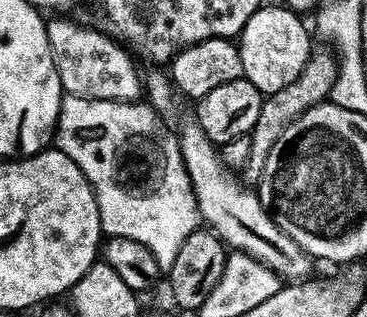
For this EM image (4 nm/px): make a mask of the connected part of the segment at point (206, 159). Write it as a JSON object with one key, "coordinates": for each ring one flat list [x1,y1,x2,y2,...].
{"coordinates":[[190,118,179,126,176,143,180,146,184,174,190,180,192,198,198,203,201,223,227,249,243,252,244,255,258,260,277,273,283,281,305,281,309,277,306,275,310,272,310,264,312,265,311,257,298,248,292,238,285,236,276,226,276,222,272,222,272,218,258,201,257,191,240,182,239,177,222,163,219,149,206,137,204,130,200,130,197,119]]}

